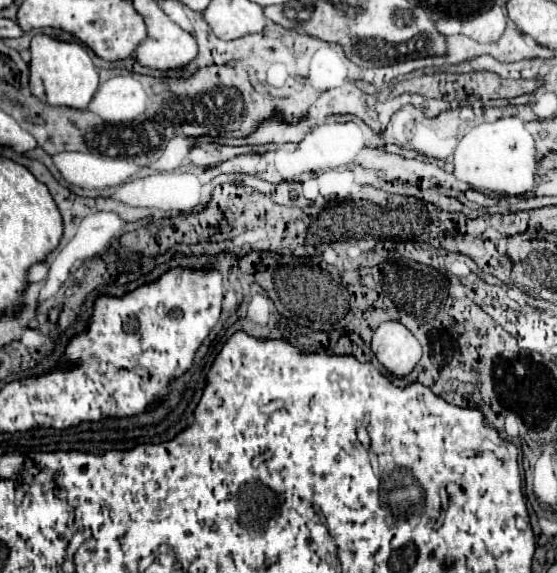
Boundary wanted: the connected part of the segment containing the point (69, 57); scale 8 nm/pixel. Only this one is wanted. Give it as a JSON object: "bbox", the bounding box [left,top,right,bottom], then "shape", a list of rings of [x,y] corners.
{"bbox":[29,34,99,110],"shape":[[[37,34],[31,40],[31,62],[29,62],[29,86],[35,98],[51,106],[69,106],[85,110],[99,86],[99,74],[89,58],[89,52],[79,42],[59,42],[55,38]]]}

